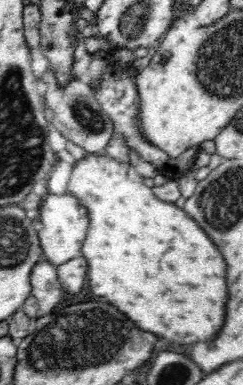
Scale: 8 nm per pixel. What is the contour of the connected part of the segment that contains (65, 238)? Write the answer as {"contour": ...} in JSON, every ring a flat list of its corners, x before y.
{"contour":[[69,190,59,195,49,193,40,202,36,214,43,225,43,229,39,230,39,238,49,263,58,266,82,255,81,248,88,237,90,216,89,209,81,198]]}

